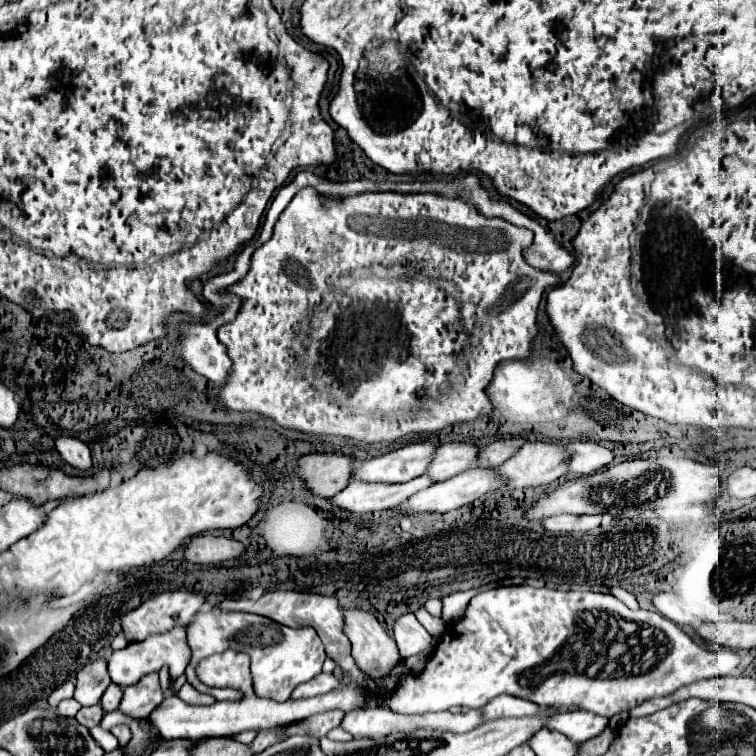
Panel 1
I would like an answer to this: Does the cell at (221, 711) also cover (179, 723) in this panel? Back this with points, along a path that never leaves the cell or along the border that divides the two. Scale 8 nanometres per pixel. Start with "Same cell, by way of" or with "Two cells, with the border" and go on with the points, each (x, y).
Same cell, by way of (208, 724)

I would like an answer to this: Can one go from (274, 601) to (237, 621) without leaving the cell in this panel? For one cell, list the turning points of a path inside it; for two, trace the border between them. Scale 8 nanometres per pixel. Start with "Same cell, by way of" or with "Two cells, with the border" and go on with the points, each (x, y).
Two cells, with the border (219, 607), (226, 611), (260, 614), (283, 626), (294, 629), (304, 625), (310, 626), (317, 631), (319, 638), (323, 641), (326, 657)

